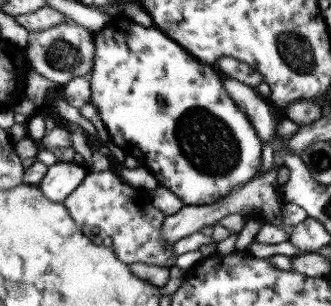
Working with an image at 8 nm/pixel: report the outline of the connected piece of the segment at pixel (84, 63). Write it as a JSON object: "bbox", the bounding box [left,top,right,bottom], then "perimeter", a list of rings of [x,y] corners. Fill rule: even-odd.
{"bbox":[26,24,93,87],"perimeter":[[[71,24],[57,25],[39,33],[31,33],[26,43],[26,55],[29,68],[33,68],[39,75],[62,87],[69,80],[81,76],[88,77],[93,67],[93,33],[83,27]]]}

